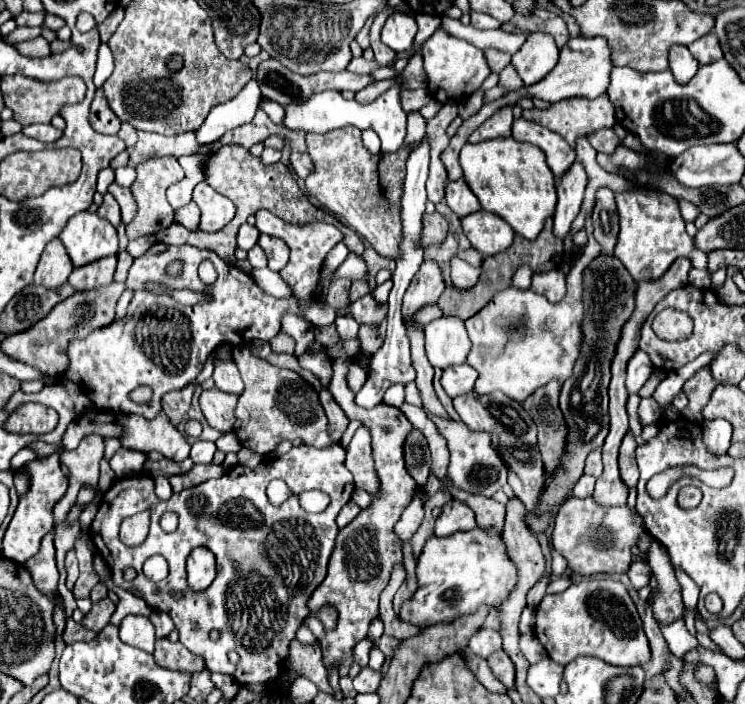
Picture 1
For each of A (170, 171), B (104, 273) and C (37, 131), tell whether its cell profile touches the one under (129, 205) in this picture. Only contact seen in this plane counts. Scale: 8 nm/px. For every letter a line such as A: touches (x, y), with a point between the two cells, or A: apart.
A: touches (136, 205)
B: apart
C: apart

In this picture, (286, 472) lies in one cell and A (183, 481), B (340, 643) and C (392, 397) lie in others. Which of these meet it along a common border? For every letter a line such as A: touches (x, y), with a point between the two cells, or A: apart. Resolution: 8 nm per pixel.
A: touches (200, 484)
B: touches (326, 571)
C: apart

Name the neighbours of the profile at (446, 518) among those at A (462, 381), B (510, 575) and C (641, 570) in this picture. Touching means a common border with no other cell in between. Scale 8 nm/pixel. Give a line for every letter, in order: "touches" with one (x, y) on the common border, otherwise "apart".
A: apart
B: touches (455, 532)
C: apart

